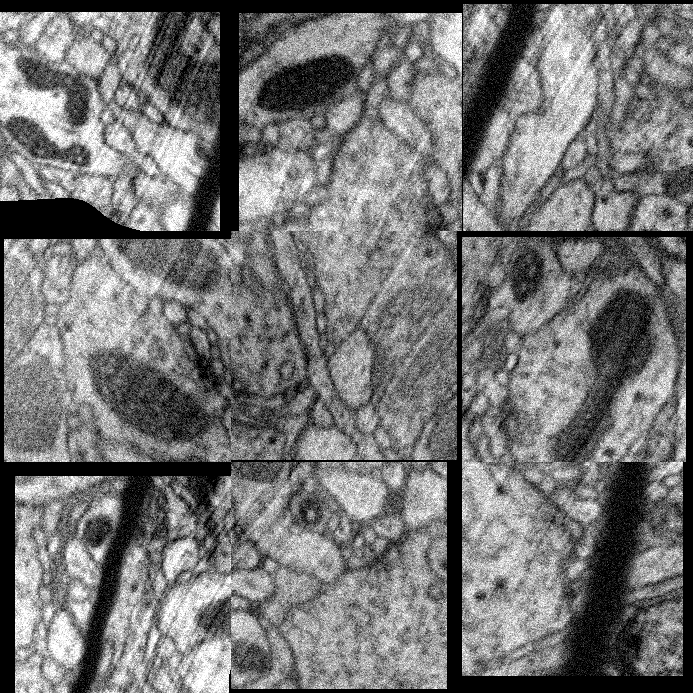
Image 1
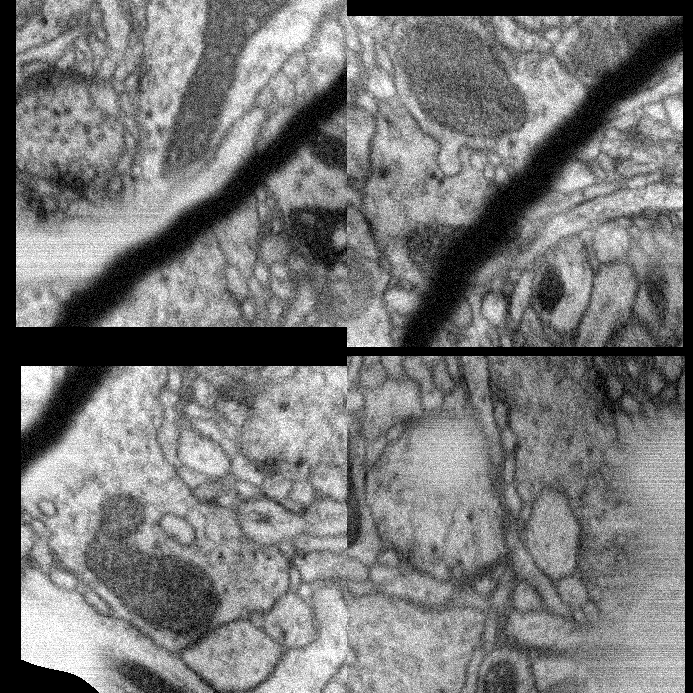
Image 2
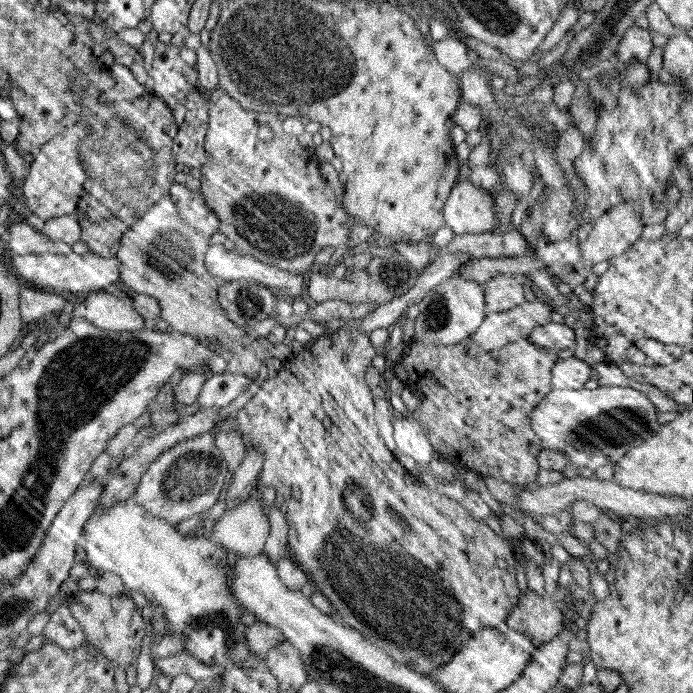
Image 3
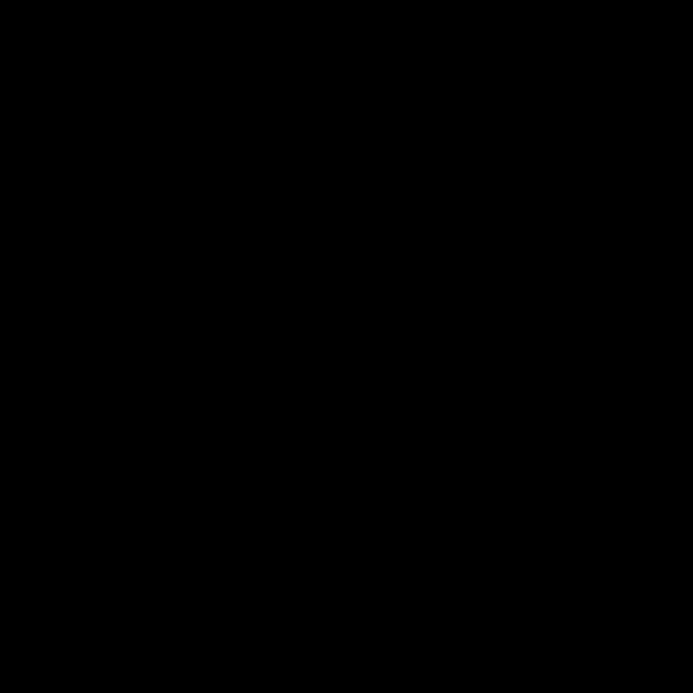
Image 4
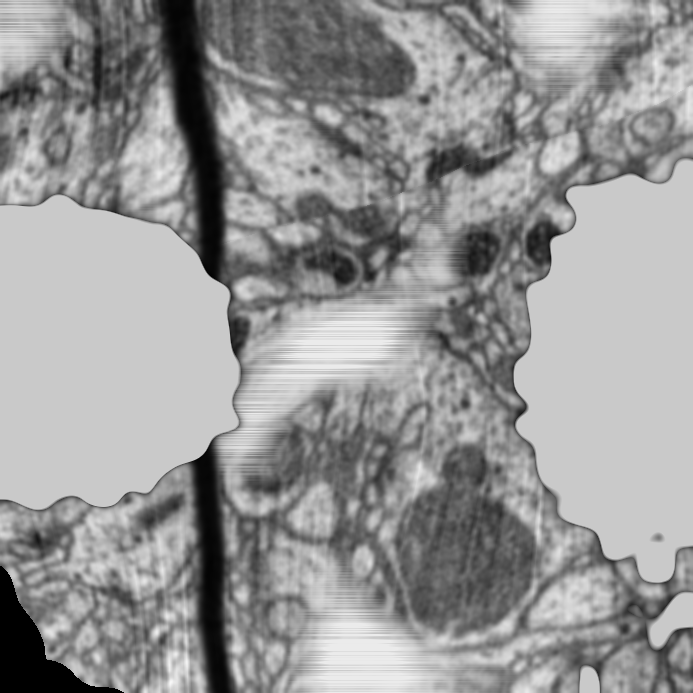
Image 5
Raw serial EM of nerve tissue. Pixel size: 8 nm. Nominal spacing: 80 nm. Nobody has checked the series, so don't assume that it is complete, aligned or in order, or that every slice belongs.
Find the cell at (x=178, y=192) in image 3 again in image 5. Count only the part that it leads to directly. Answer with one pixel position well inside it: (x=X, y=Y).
(x=247, y=209)

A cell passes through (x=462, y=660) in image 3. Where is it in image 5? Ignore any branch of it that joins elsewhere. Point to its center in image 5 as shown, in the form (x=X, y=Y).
(x=579, y=596)

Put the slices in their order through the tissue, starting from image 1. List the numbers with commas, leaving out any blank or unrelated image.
1, 2, 3, 5

